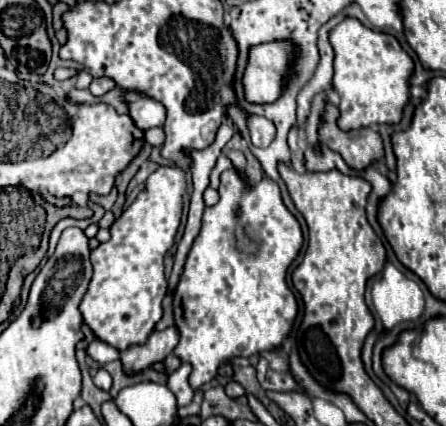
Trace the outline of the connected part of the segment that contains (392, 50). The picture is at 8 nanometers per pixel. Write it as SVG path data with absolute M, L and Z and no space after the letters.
M345 18L329 32L335 50L333 88L341 96L339 128L357 130L363 126L397 124L409 102L409 76L413 60L401 48L395 36L363 26L357 18Z

